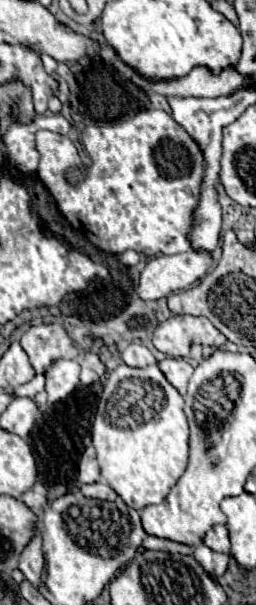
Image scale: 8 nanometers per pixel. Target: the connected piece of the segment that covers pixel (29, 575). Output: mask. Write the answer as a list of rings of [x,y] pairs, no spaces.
[[[37,532],[35,538],[29,542],[27,550],[23,552],[23,558],[19,562],[19,570],[25,574],[27,582],[37,588],[41,582],[43,566],[45,566],[45,560],[43,560],[42,536],[41,532]]]

